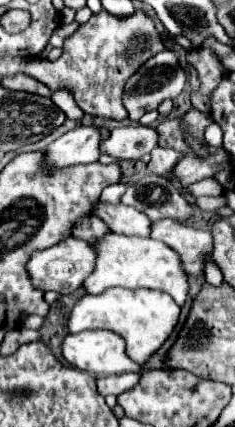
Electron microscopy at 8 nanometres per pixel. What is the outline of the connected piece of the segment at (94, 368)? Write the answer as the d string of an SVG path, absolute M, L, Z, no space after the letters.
M85 330L79 334L69 334L63 340L63 356L73 368L95 376L149 372L127 356L125 340L111 330Z

